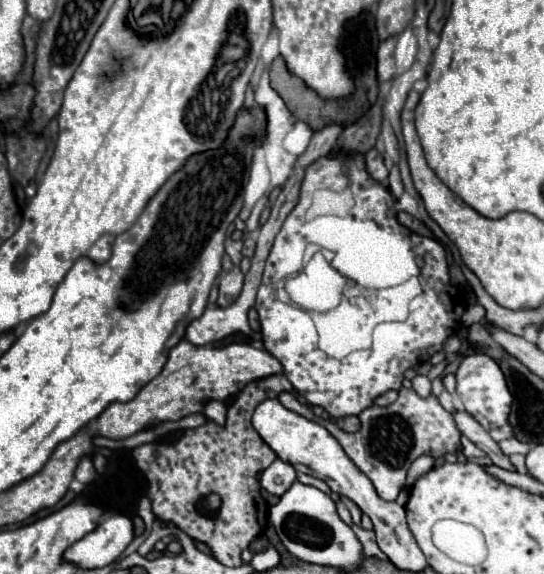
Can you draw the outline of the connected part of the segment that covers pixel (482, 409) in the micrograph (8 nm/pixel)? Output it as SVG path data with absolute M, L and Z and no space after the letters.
M469 353L463 357L459 369L455 371L457 377L457 395L465 407L465 411L487 431L503 427L509 423L509 411L513 403L513 395L509 395L509 387L505 383L503 371L497 367L493 359L485 353Z

